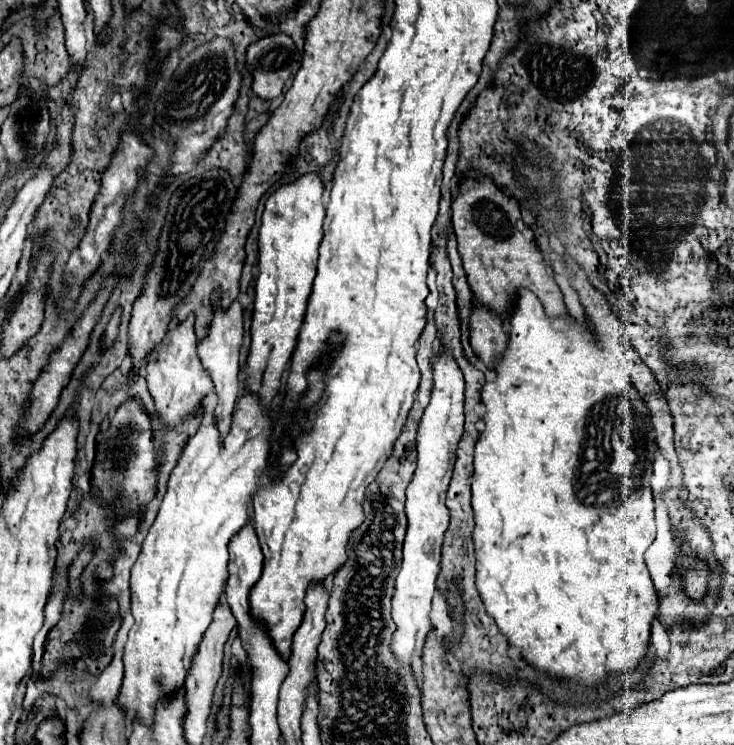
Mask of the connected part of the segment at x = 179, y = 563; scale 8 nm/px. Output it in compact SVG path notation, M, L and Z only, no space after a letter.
M252 393L242 395L238 399L238 409L234 411L232 429L224 443L220 443L216 423L204 421L196 435L186 443L178 465L170 473L158 517L150 527L150 535L144 539L138 561L132 567L132 615L136 623L132 625L124 647L124 681L118 697L130 719L138 717L144 723L152 723L154 705L160 695L184 685L196 647L202 641L202 635L212 621L212 611L226 587L228 541L246 525L252 493L258 491L258 479L264 473L264 467L268 467L272 429L274 421L266 415L266 409L260 407L258 397Z

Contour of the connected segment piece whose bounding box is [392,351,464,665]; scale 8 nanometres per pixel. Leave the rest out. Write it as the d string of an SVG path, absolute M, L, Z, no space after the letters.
M436 351L432 357L434 369L434 389L432 399L424 411L418 429L418 469L412 483L406 491L406 515L408 531L404 539L404 561L396 579L396 593L392 599L392 619L396 623L396 633L392 649L402 663L420 661L422 647L428 631L432 629L430 621L430 603L436 593L436 577L440 573L440 549L442 537L448 529L448 509L444 505L448 483L452 477L456 461L456 445L462 437L464 425L464 379L450 353Z

